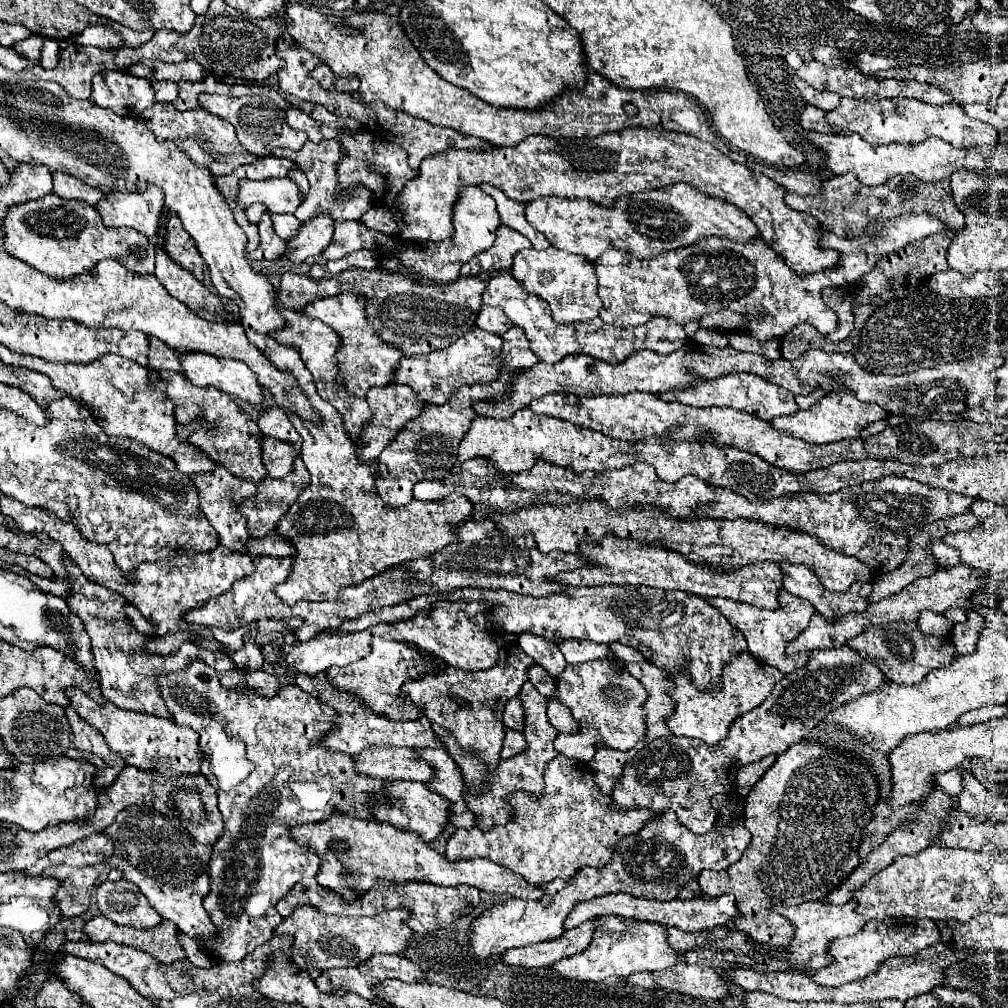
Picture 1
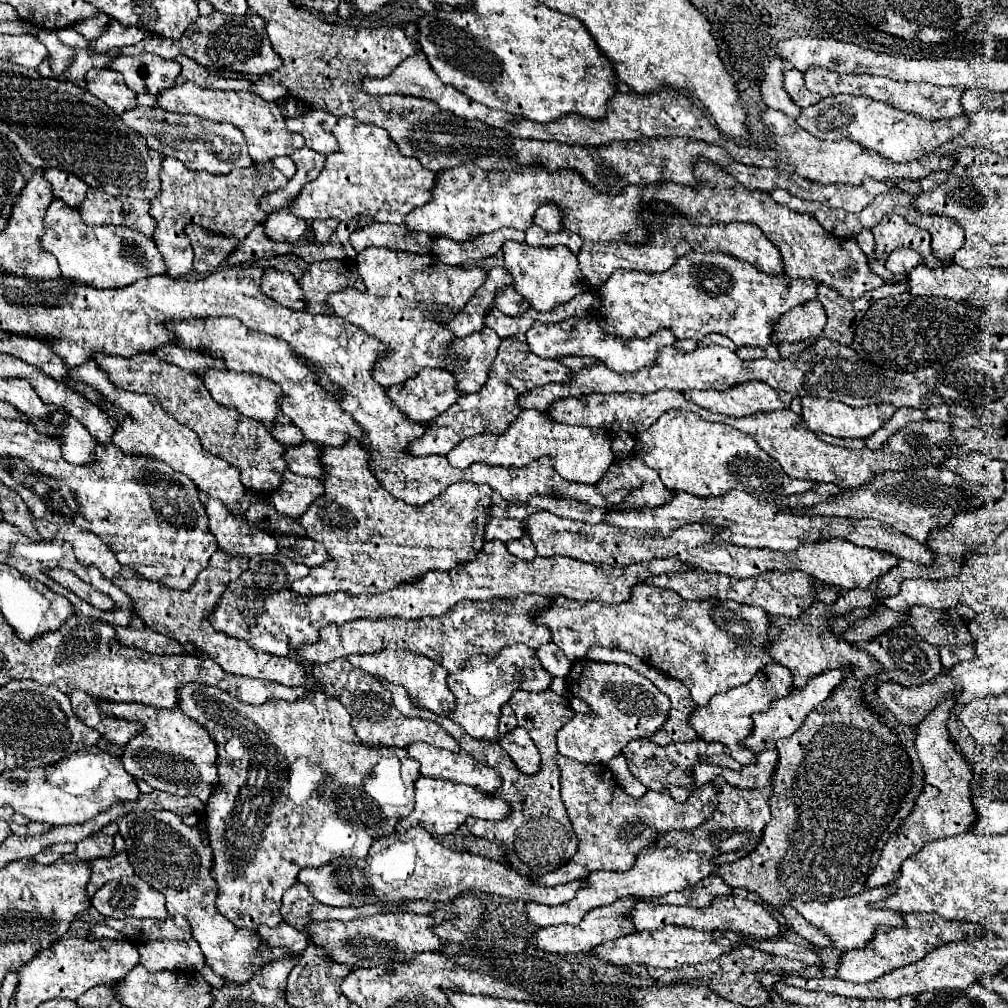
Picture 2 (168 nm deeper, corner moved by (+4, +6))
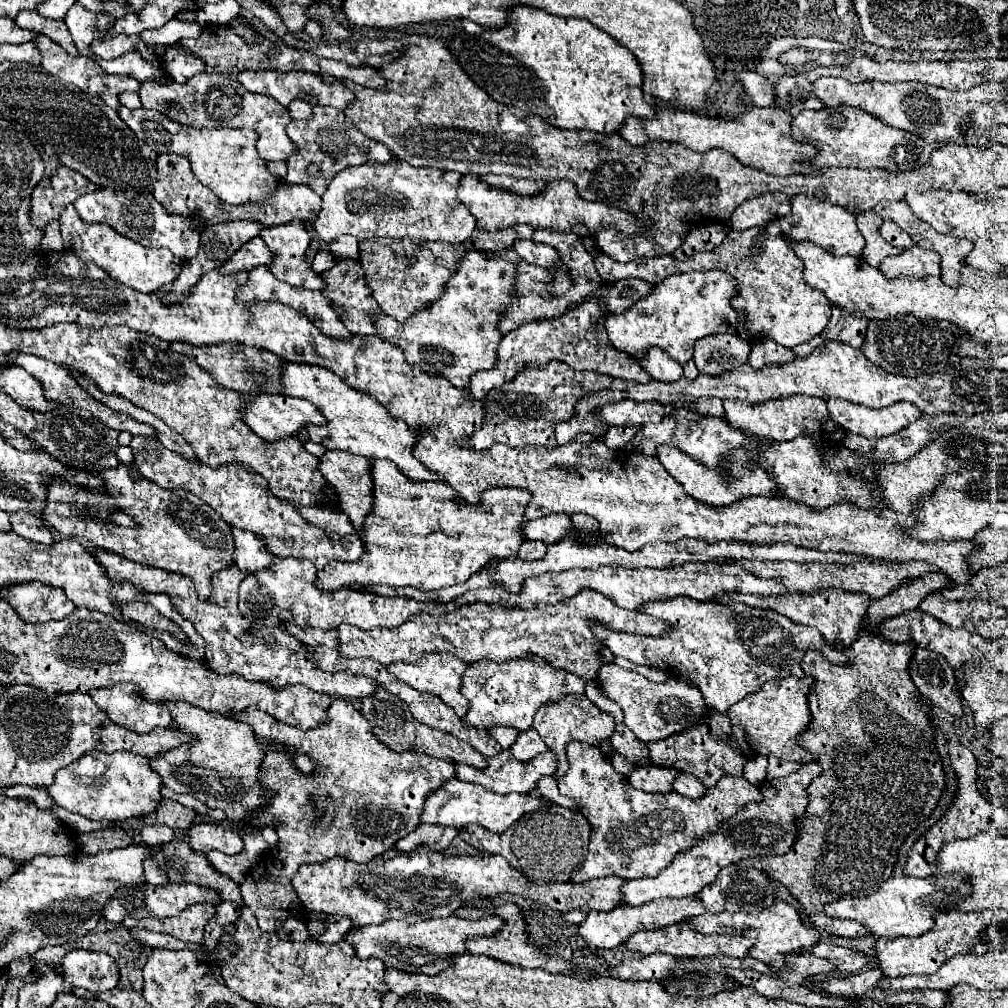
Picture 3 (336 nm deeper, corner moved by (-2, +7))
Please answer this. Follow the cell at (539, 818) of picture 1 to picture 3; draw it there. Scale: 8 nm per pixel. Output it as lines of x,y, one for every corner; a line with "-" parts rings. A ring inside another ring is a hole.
572,741
566,745
566,755
568,755
568,771
558,779
560,793
570,797
578,807
580,813
588,819
590,823
590,843
588,843
588,855
578,873
570,877
570,881
582,883
586,879
594,877
608,877
616,875
622,879
636,879
636,877
656,877
672,859
676,853
686,851
686,847
694,845
694,841
702,835
716,833
718,823
732,817
742,805
750,801
762,801
762,793
758,787
754,787
746,777
732,777
726,775
718,781
716,787
706,789
706,793
698,799
684,797
680,793
646,793
640,789
634,789
628,783
626,775
620,775
608,757
600,753
594,745
588,745
584,741

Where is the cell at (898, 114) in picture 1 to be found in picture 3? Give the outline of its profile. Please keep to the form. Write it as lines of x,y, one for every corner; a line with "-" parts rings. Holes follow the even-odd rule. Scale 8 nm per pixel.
852,105
802,111
792,121
792,133
798,141
806,141
820,149
820,155
814,157
814,165
818,167
860,167
860,169
882,167
882,169
912,171
918,169
920,165
926,165
930,153
942,147
940,141
928,143
914,133
894,129
884,121
880,121
878,117

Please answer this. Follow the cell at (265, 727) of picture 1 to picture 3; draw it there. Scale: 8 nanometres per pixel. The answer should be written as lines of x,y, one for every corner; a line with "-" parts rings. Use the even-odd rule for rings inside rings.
334,699
326,713
328,713
326,723
306,731
300,727
280,723
272,715
254,707
248,707
238,713
228,713
230,719
238,719
250,725
256,735
256,741
268,747
262,759
264,763
258,769
258,783
266,789
266,795
270,797
266,797
268,801
264,809
260,807
258,811
254,811
252,817
244,821
244,825
240,827
242,835
258,835
266,827
272,827
278,835
278,843
262,855
262,859
250,869
246,879
240,883
244,905
250,907
252,913
256,915
258,927
268,933
278,931
284,925
284,921
290,917
292,901
296,899
292,877
298,873
302,863
318,863
318,861
328,861
332,857
344,857
356,863
366,863
374,859
376,855
396,845
396,841
406,837
414,827
418,827
422,805
428,793
438,789
438,785
442,785
446,779
454,777
452,761
434,759
422,753
414,753
412,749
396,753
380,745
372,735
370,723
364,721
360,711
356,711
354,705
348,703
346,699
-
296,753
308,755
310,761
314,763
314,771
310,775
302,773
294,765

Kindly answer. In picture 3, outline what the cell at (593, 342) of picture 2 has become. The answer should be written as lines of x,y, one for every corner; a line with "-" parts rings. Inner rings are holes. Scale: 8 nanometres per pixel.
650,347
642,359
636,359
636,363
658,381
676,381
682,377
682,365
658,347

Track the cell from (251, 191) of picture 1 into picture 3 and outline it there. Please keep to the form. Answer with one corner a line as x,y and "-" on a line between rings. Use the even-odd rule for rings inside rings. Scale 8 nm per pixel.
392,159
388,163
368,161
336,173
322,195
316,233
324,243
348,233
358,241
372,237
412,237
412,241
464,243
474,235
474,217
458,201
456,187
460,181
456,171
440,171
430,167
412,167
406,161

